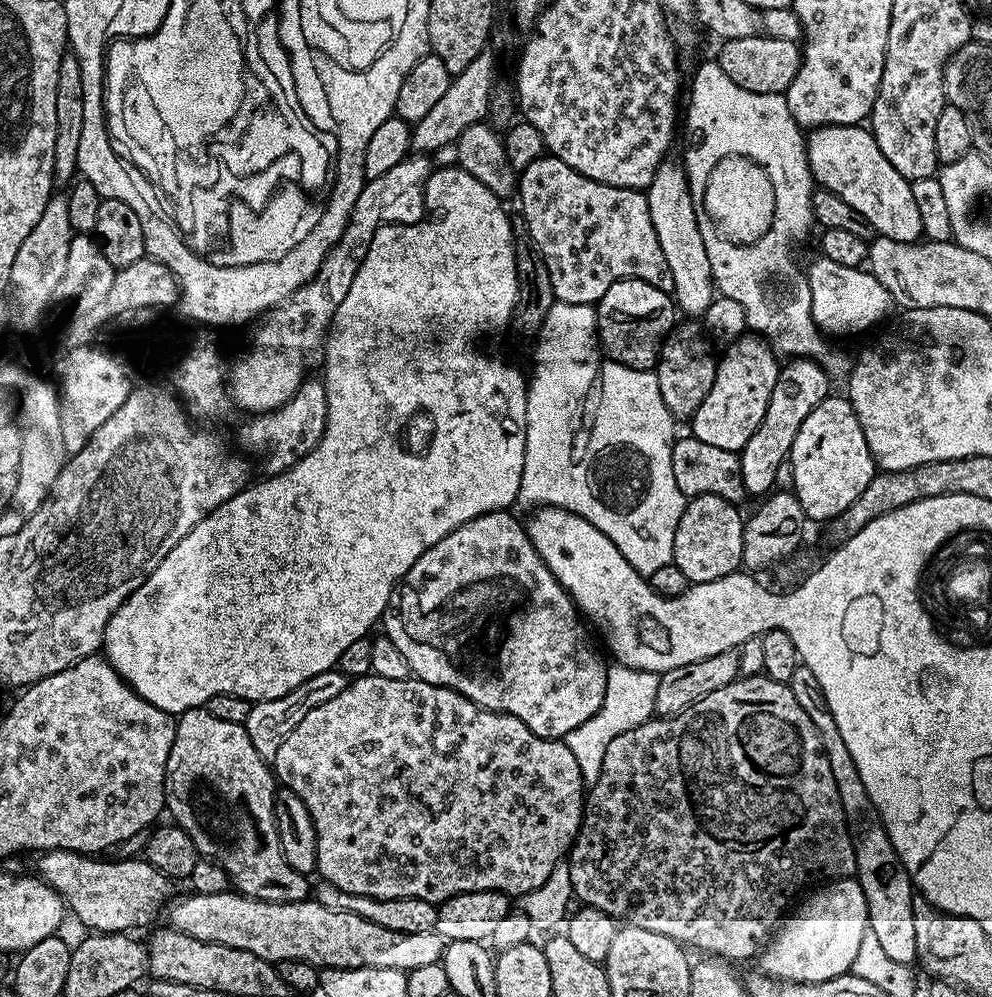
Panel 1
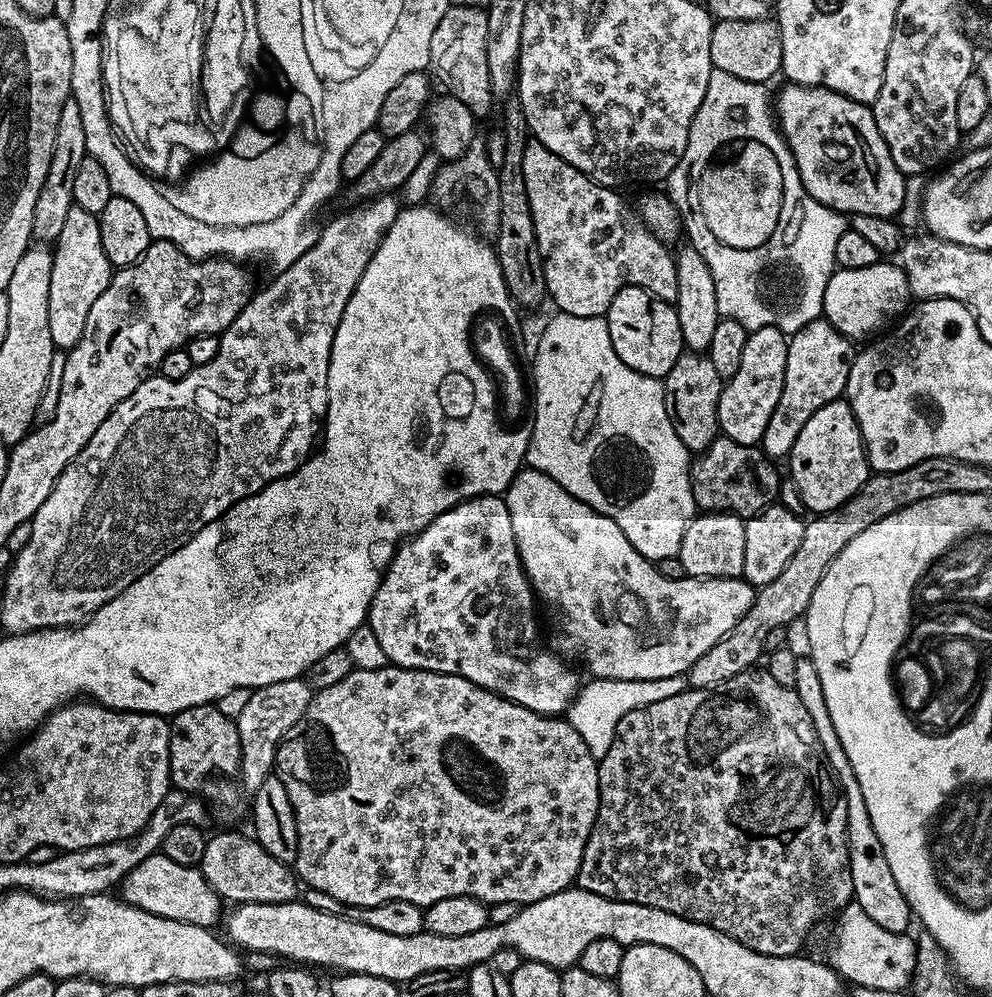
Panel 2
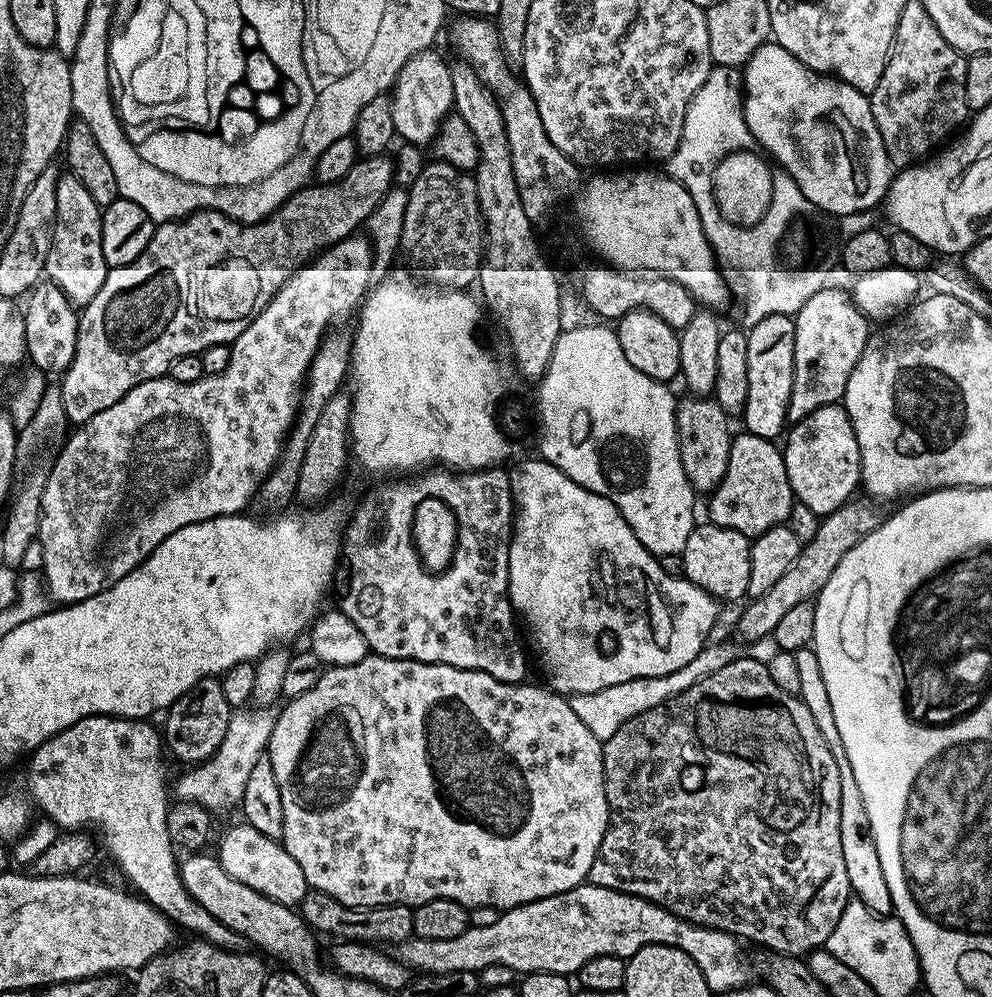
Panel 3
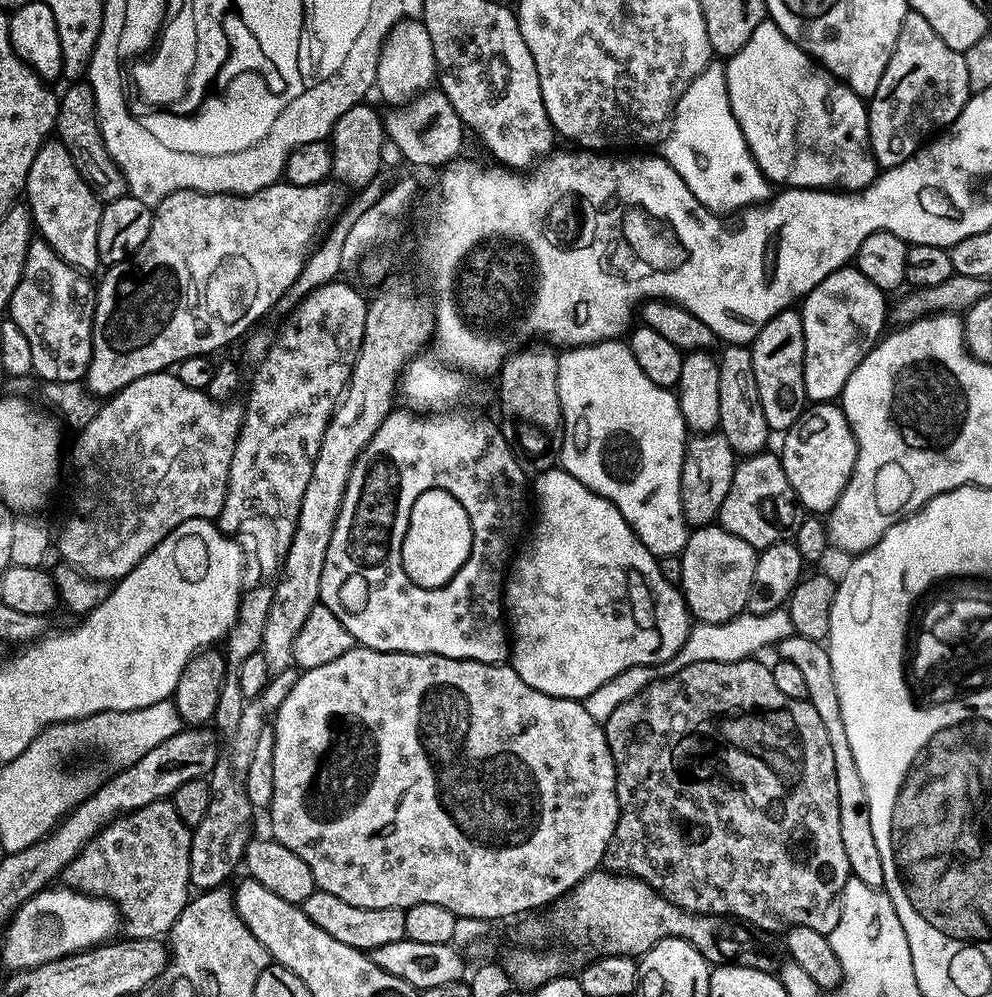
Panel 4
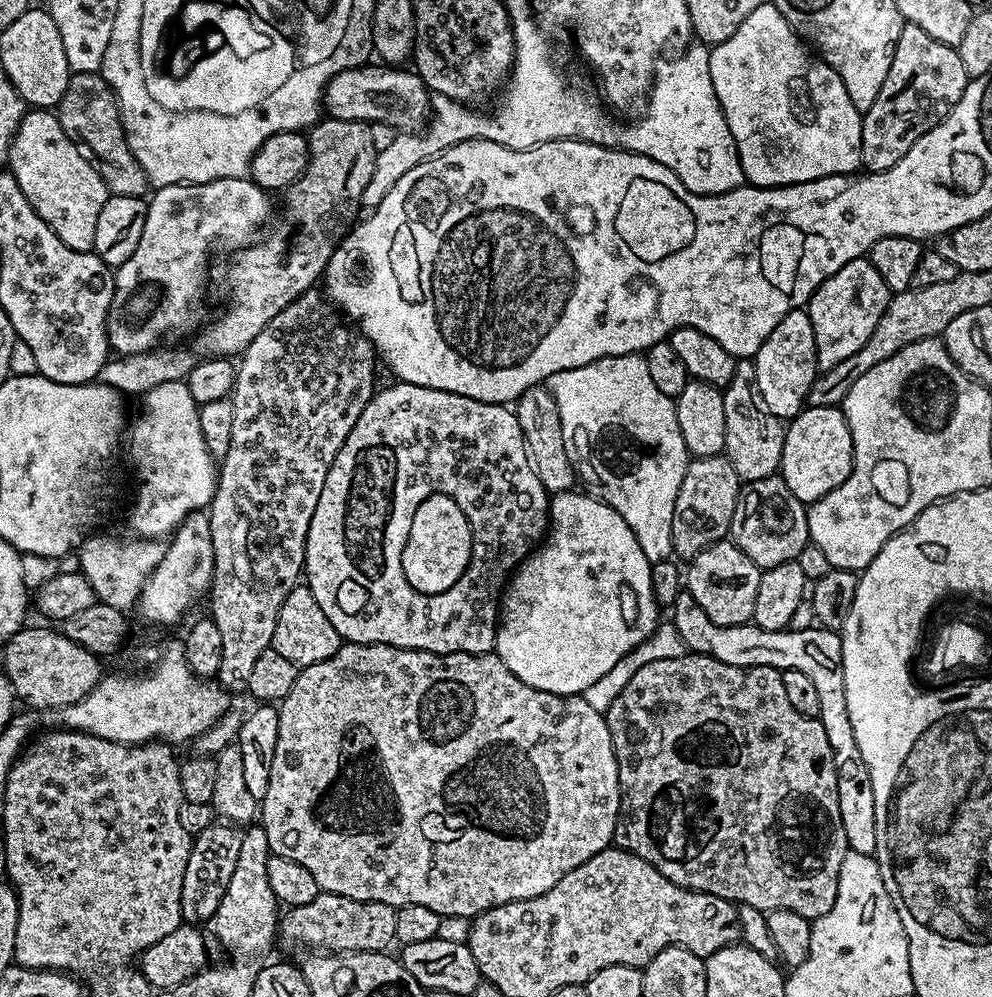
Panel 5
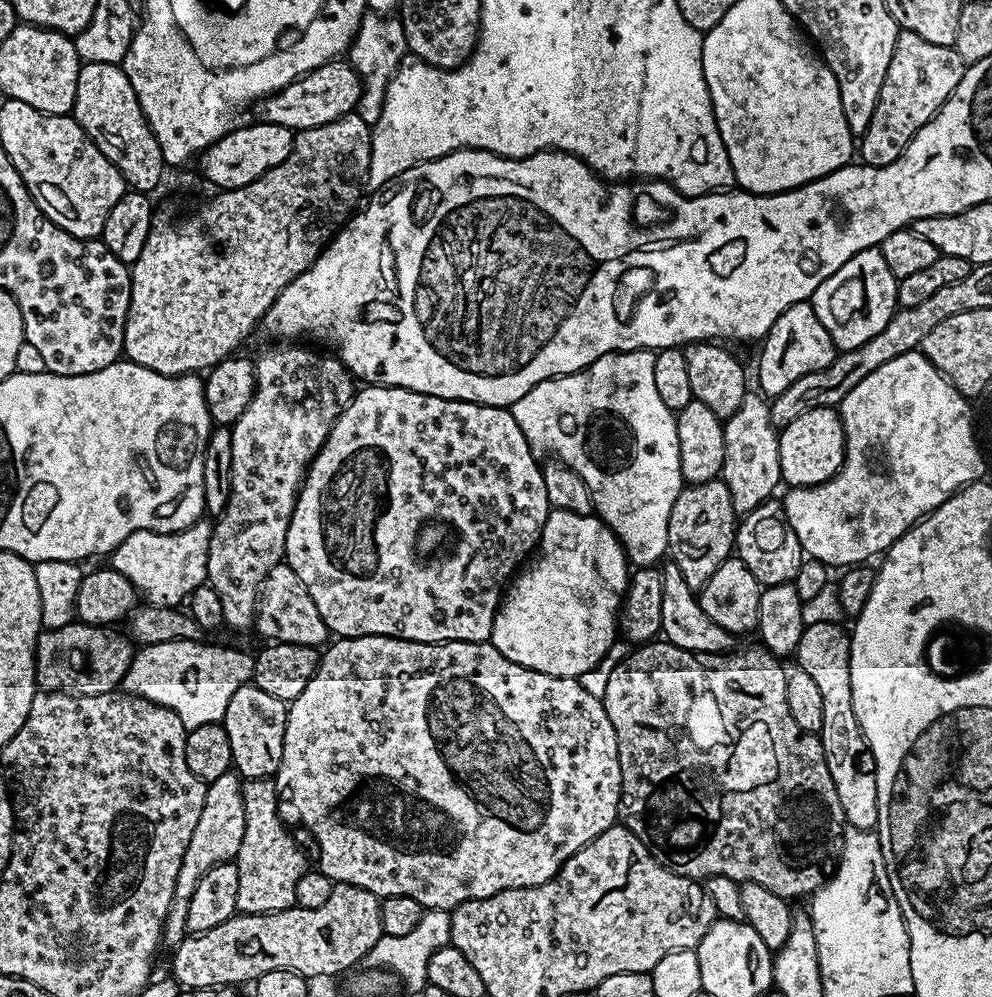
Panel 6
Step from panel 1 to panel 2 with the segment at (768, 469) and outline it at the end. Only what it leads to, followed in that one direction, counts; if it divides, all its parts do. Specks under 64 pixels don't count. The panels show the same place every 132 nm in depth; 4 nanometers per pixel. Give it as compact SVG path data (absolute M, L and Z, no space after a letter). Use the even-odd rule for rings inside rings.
M811 320L802 330L791 333L782 398L778 398L778 406L774 406L774 414L770 414L770 422L766 422L766 434L762 434L759 443L765 456L787 457L794 442L798 442L798 434L802 434L802 426L806 426L822 406L845 395L853 359L853 341L845 338L828 320Z

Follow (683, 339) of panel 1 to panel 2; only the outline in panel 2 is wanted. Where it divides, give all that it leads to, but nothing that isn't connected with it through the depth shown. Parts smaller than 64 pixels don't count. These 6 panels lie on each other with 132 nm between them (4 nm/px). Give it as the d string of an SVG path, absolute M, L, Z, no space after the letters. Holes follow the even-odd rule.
M685 350L678 362L670 366L670 374L666 374L662 379L666 414L670 414L670 426L674 426L674 434L682 438L682 446L686 446L689 453L705 452L721 435L718 398L724 389L725 377L720 376L718 370L714 370L714 362L710 362L707 354Z

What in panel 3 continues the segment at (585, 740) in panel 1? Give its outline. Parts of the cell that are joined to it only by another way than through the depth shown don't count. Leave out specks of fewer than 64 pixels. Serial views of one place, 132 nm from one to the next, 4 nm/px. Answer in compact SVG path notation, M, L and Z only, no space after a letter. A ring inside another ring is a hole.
M712 642L705 646L686 666L682 666L682 670L674 670L674 674L655 676L654 678L634 678L630 682L618 682L618 686L606 686L606 690L598 690L590 694L578 694L577 696L569 695L568 701L574 714L578 714L578 718L582 718L582 723L590 729L590 734L594 734L594 738L603 742L617 732L618 726L630 722L630 718L634 718L654 706L664 704L667 700L674 699L678 694L682 694L682 690L694 686L694 682L722 670L722 666L737 659L737 656L738 652L735 652L730 645Z

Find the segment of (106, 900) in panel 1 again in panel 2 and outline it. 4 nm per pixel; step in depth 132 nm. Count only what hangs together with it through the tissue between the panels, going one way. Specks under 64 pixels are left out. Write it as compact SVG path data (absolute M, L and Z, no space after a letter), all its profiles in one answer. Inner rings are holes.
M163 854L148 856L138 862L138 866L134 866L134 870L120 881L118 892L127 904L133 904L135 908L141 908L150 914L158 914L162 918L170 918L174 922L215 929L222 920L220 895L212 889L210 882L206 882L199 867L182 866L182 862L174 862Z

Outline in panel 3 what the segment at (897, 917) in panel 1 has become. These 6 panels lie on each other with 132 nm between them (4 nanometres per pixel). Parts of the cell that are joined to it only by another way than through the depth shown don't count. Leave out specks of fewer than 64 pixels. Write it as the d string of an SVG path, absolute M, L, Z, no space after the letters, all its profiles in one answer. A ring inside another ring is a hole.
M811 647L800 648L795 654L798 675L802 681L799 697L803 700L806 710L810 710L814 722L818 722L818 730L822 730L822 738L826 738L826 746L830 746L830 754L834 754L834 762L838 762L838 778L842 786L840 803L842 859L846 862L846 878L850 878L852 896L861 900L876 915L891 917L893 910L890 886L886 886L886 878L882 878L882 862L878 862L878 850L874 846L874 838L870 830L870 814L866 814L866 802L862 802L862 790L858 790L858 782L854 782L854 770L850 770L850 758L846 758L846 746L842 746L838 726L834 726L834 710L830 710L830 694L826 694L822 666L818 666L818 658Z

